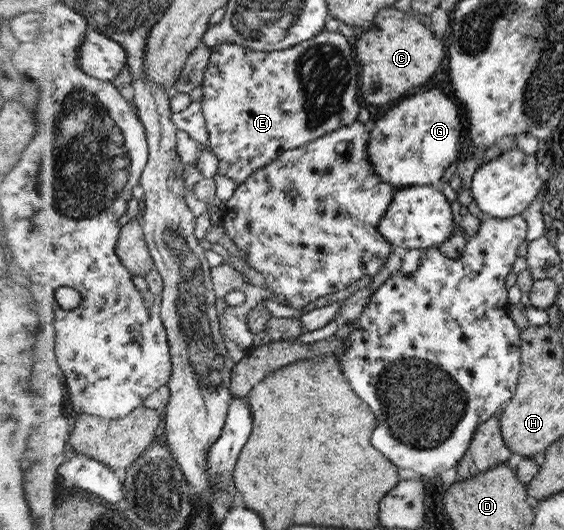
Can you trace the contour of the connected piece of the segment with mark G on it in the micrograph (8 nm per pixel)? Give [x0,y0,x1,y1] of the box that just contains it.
[368,88,468,189]

